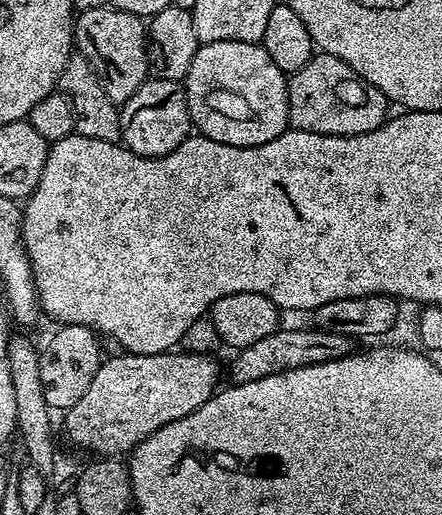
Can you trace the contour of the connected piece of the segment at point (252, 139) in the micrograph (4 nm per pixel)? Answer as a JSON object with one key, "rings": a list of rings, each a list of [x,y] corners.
{"rings":[[[222,40],[200,43],[197,54],[185,77],[187,105],[191,111],[191,123],[202,135],[213,142],[225,142],[229,146],[261,146],[265,142],[278,141],[288,131],[287,85],[288,77],[269,58],[262,43]]]}

